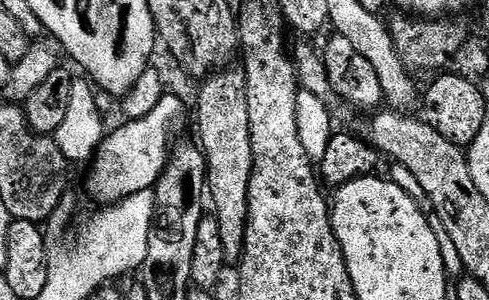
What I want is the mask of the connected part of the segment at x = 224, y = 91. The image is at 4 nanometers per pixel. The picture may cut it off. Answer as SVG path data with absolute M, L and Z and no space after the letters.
M228 66L204 79L195 100L195 124L199 127L197 143L207 160L206 195L221 230L225 258L235 262L243 255L249 214L249 178L253 174L253 146L249 130L247 83L242 67Z

